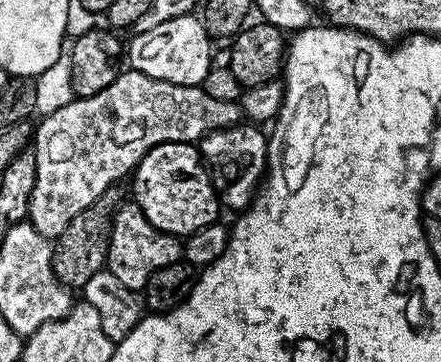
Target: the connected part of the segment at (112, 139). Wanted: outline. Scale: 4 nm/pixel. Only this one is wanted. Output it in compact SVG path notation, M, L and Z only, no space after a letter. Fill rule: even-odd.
M133 69L123 70L112 81L112 85L108 85L108 89L100 89L100 93L96 93L92 97L84 97L79 99L74 97L70 103L64 105L63 108L57 109L51 115L45 116L41 120L43 122L36 127L32 135L32 150L36 157L36 183L32 185L32 193L30 194L30 209L28 212L28 222L30 222L35 229L48 240L57 239L60 233L64 233L68 221L72 221L72 217L76 217L76 213L80 213L84 209L88 209L88 205L92 205L92 201L96 201L96 197L100 197L100 193L104 193L104 189L115 186L119 181L131 174L134 168L137 167L138 162L146 156L147 151L151 151L156 145L161 143L193 143L197 144L198 140L203 135L207 135L210 131L215 131L221 127L232 127L235 123L243 118L242 110L239 104L232 98L230 99L217 99L214 95L209 95L206 89L202 87L189 87L188 85L176 85L168 81L160 81L148 77L144 73Z

